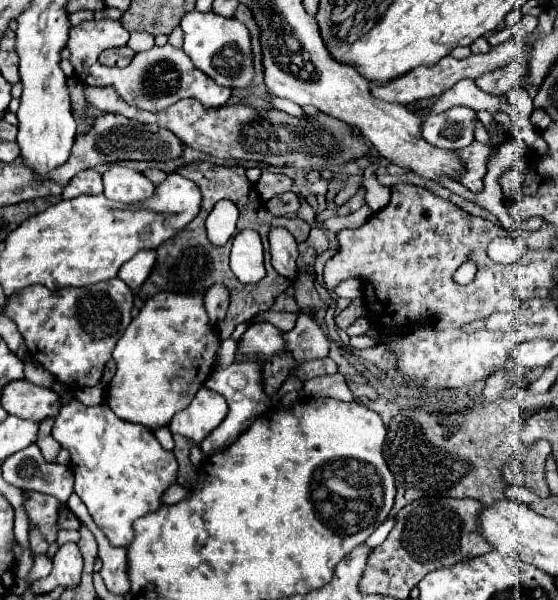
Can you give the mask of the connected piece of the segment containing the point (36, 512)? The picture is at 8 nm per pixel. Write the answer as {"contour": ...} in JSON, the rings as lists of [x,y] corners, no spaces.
{"contour":[[[24,492],[24,502],[22,502],[30,526],[38,528],[42,536],[46,538],[48,544],[54,544],[58,538],[58,512],[66,508],[64,502],[56,500],[54,496],[40,494],[40,492]]]}

